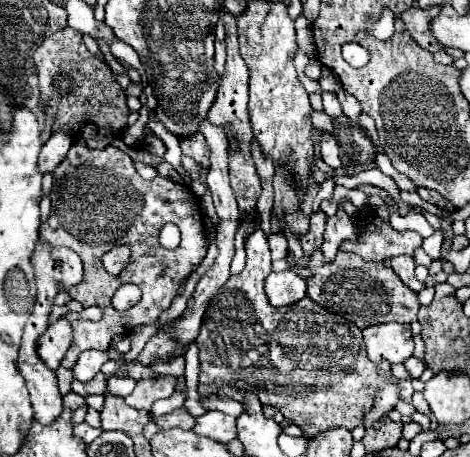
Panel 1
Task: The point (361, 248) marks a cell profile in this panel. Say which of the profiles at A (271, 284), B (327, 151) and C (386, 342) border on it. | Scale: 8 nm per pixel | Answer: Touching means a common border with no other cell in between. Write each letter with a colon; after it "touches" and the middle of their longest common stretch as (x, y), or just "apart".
A: apart
B: apart
C: apart

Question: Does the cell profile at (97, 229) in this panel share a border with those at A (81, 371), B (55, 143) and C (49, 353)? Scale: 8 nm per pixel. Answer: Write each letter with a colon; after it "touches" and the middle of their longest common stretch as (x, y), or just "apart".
A: touches (87, 350)
B: touches (64, 157)
C: touches (69, 346)

